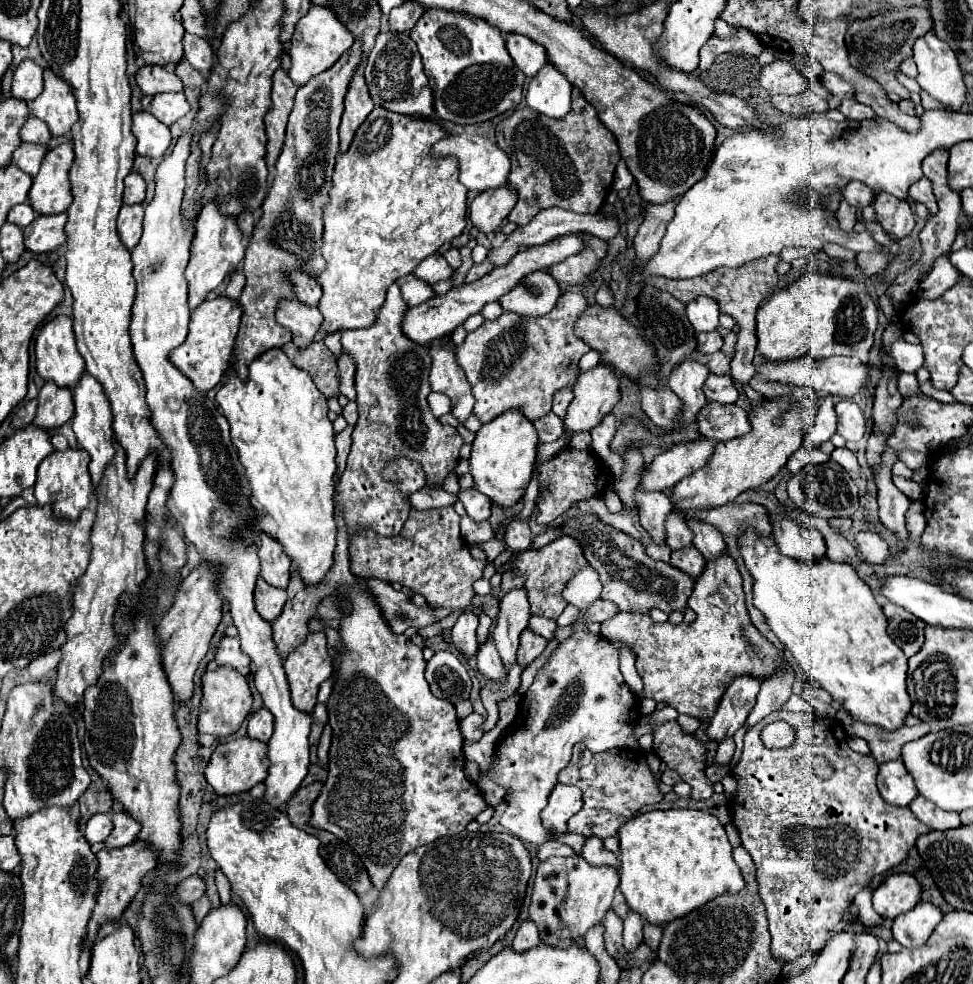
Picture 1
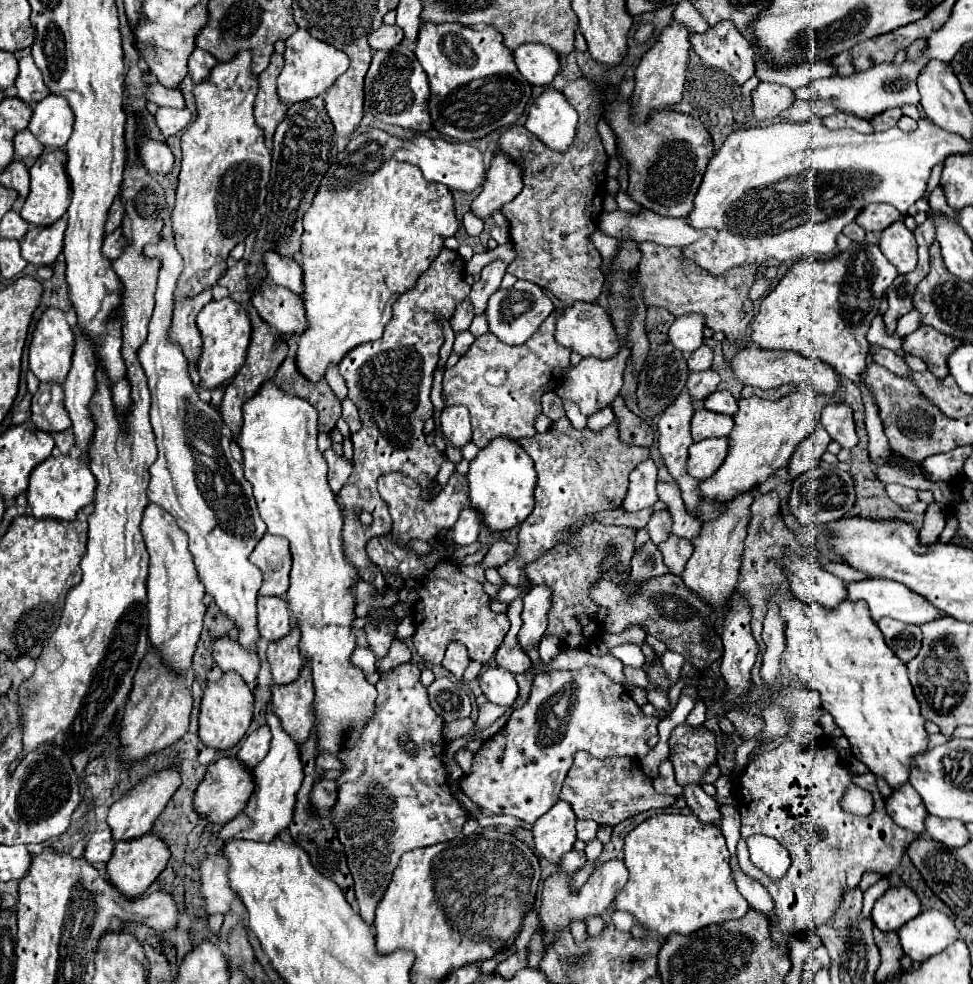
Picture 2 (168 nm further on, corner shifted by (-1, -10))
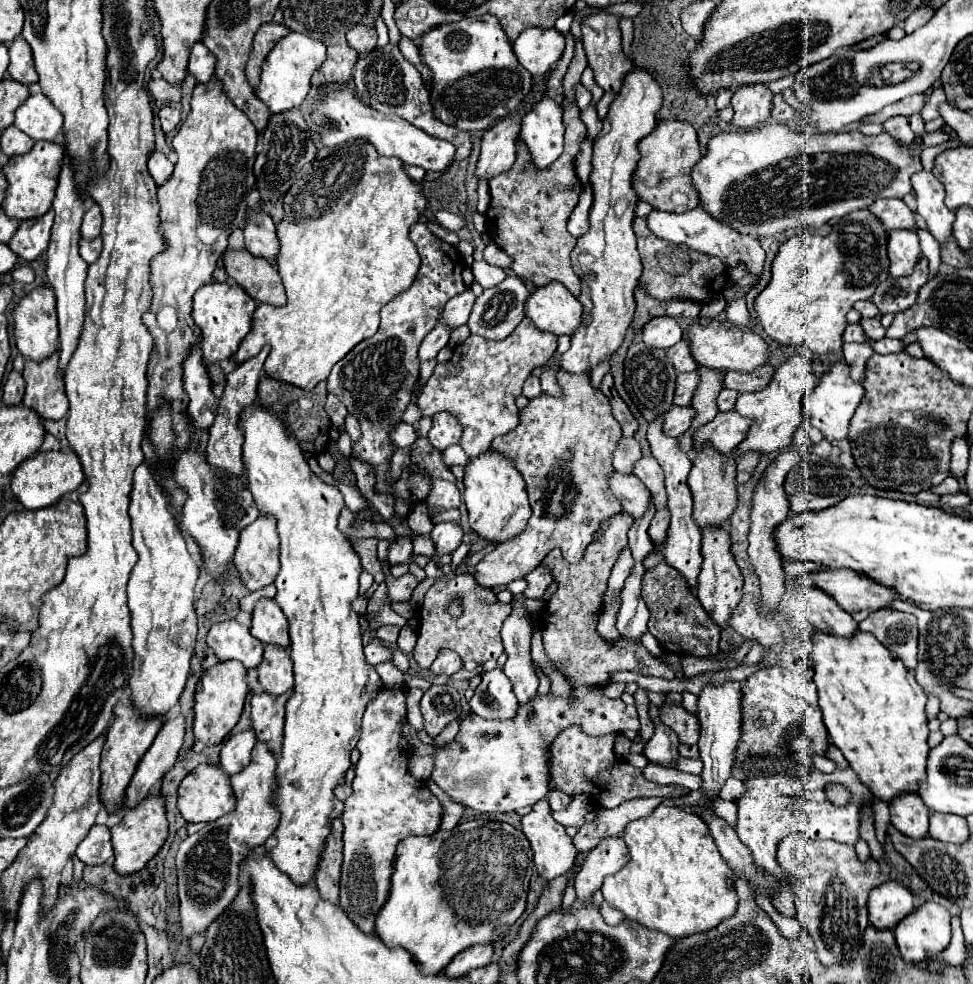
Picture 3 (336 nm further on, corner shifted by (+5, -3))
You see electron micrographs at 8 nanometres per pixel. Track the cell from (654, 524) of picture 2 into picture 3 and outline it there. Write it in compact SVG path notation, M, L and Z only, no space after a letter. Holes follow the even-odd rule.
M612 471L610 491L616 499L620 499L624 511L630 513L634 519L642 517L648 509L650 491L646 491L646 485L636 475L622 475L620 471Z

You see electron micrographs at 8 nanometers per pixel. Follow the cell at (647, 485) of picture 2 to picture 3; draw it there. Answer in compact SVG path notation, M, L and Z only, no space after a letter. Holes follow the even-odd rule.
M622 437L618 441L618 447L614 449L612 455L612 465L614 469L622 471L622 473L632 473L632 465L642 457L640 445L634 437Z

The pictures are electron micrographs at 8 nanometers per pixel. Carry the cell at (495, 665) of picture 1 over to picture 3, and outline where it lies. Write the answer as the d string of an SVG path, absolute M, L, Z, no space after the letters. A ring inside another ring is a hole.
M502 669L482 675L482 683L474 689L474 697L468 705L470 711L482 719L510 719L520 707L512 683Z

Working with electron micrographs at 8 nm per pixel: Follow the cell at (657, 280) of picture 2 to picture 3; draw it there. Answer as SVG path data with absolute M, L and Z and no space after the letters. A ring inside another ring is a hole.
M646 217L634 219L634 233L638 237L638 251L644 265L644 273L640 279L646 285L646 291L656 299L692 299L692 301L708 303L716 297L716 293L724 289L728 271L720 259L702 255L678 243L658 239L646 227Z

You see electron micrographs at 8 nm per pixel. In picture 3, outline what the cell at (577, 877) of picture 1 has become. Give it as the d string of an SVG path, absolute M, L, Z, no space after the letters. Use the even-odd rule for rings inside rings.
M622 837L602 839L592 851L588 851L580 871L576 873L576 895L580 901L590 901L594 891L602 887L604 877L620 871L630 861L626 843Z

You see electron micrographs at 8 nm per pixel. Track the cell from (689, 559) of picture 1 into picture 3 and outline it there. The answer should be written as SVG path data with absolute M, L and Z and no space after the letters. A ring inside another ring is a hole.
M666 507L662 509L656 509L652 521L650 521L650 529L648 529L648 535L650 539L656 543L656 545L662 545L666 541L666 529L668 529L668 523L670 523L670 513Z

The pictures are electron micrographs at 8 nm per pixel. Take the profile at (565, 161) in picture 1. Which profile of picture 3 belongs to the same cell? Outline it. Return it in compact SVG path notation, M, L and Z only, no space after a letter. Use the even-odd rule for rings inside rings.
M582 39L576 41L576 51L568 73L564 77L564 153L546 169L536 169L526 147L518 141L516 143L516 161L510 171L496 175L490 179L490 207L486 211L486 231L490 239L504 249L512 259L512 271L534 285L546 285L550 281L560 281L574 297L580 295L580 277L572 271L570 253L576 245L576 239L568 233L566 221L572 209L578 203L582 183L574 173L574 157L578 153L580 143L588 135L586 125L580 121L580 109L574 101L574 87L580 83L580 75L586 69L588 59L582 49Z

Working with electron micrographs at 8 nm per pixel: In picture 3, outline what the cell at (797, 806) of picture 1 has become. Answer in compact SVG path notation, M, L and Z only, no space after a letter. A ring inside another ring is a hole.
M848 767L848 769L836 769L830 775L824 775L820 771L814 771L810 775L808 781L800 781L796 777L784 779L782 775L760 775L760 777L752 777L746 781L746 793L742 799L736 801L738 805L738 825L736 825L736 833L742 839L742 843L752 851L754 863L758 867L762 867L762 871L768 871L770 875L776 875L778 879L784 881L782 891L778 895L778 899L774 899L774 907L784 915L784 917L794 917L796 915L796 907L794 907L794 891L792 891L792 883L790 879L782 873L782 869L778 867L776 861L776 845L778 839L788 837L790 833L806 833L806 831L816 831L817 836L828 837L832 841L840 841L840 843L848 843L854 845L860 837L858 833L858 817L860 817L860 805L866 803L868 799L872 799L870 791L866 791L866 787L858 781L856 773ZM832 783L840 783L844 785L852 797L848 801L846 807L834 807L834 803L826 801L826 787Z

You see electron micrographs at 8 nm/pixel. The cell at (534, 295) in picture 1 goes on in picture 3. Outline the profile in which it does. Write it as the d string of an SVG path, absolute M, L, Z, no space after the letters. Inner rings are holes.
M512 275L506 277L500 285L484 289L484 293L476 299L470 319L466 323L470 333L480 335L484 339L496 339L496 341L506 339L518 327L518 323L526 317L524 315L524 301L528 295L530 295L530 289L522 283L522 279L512 277Z

